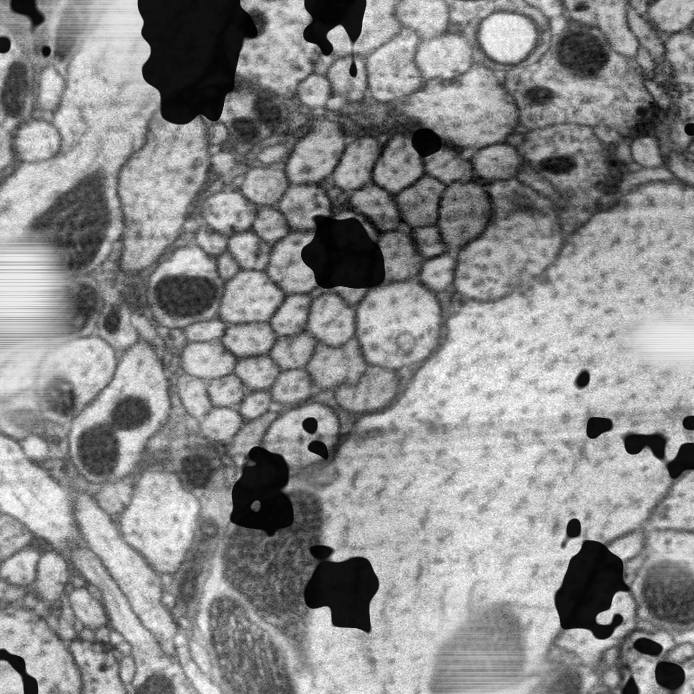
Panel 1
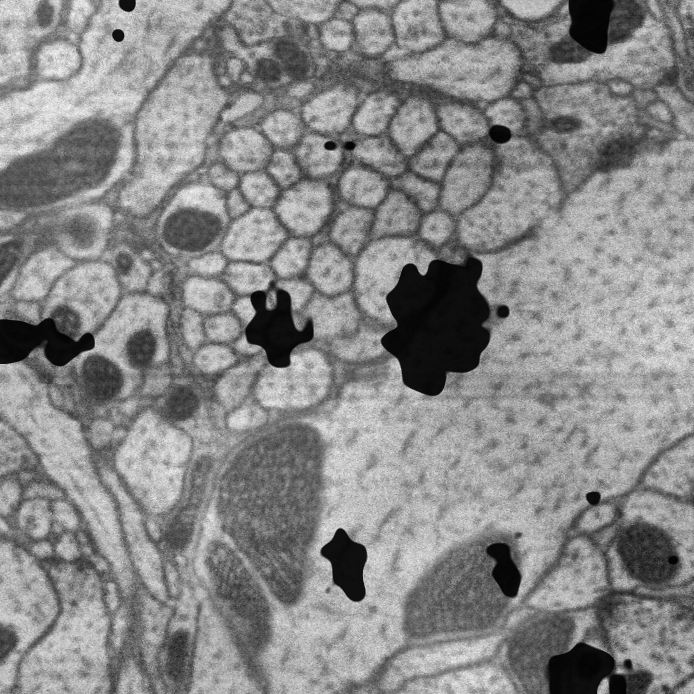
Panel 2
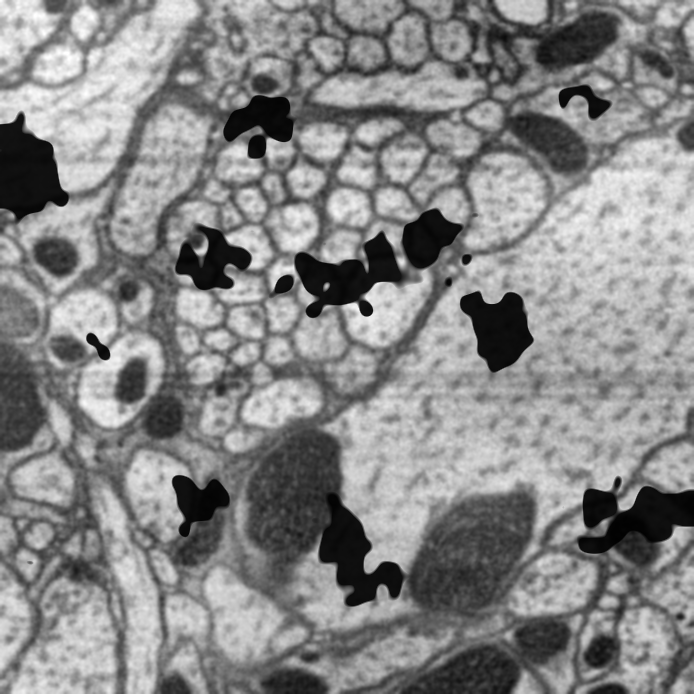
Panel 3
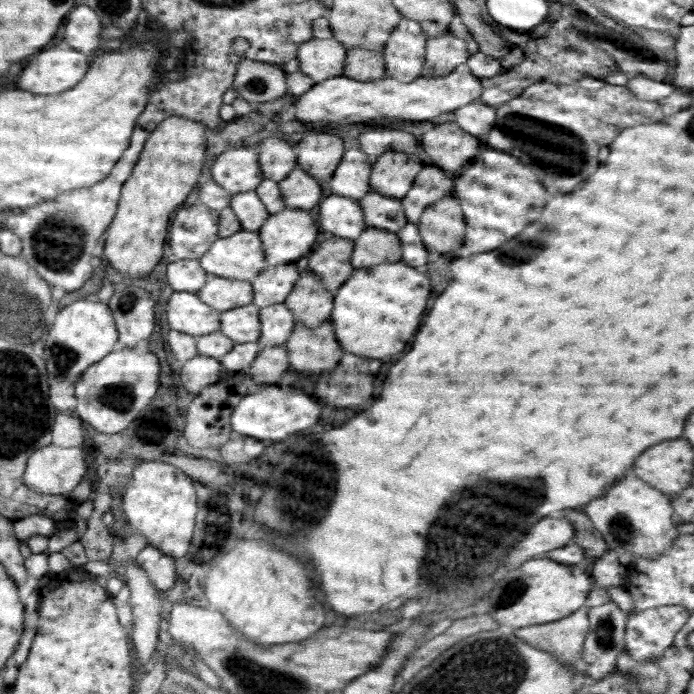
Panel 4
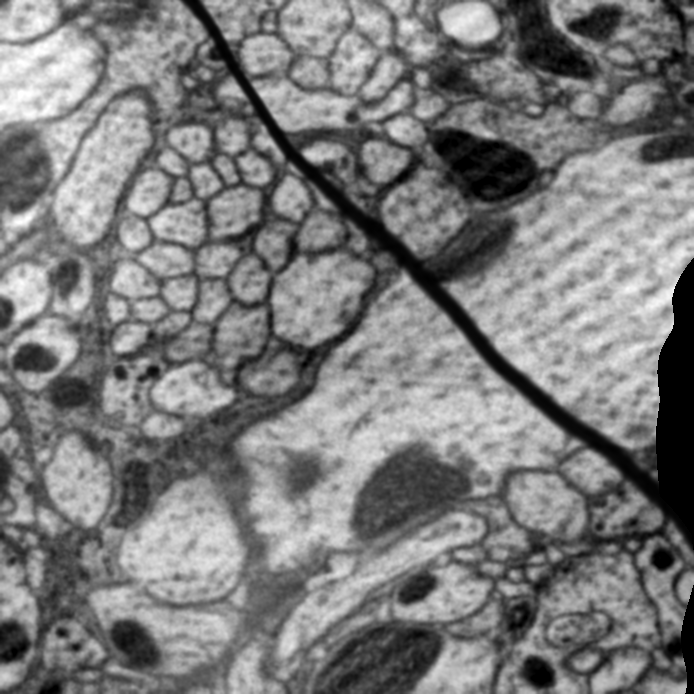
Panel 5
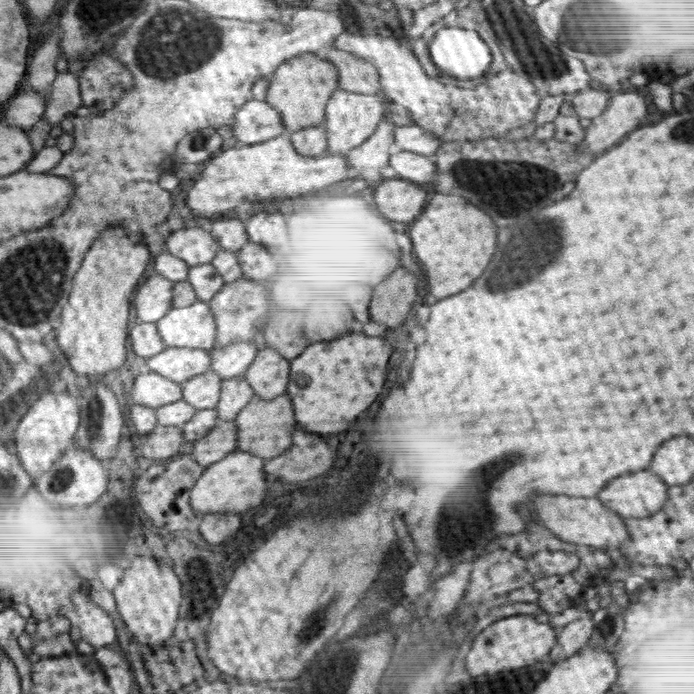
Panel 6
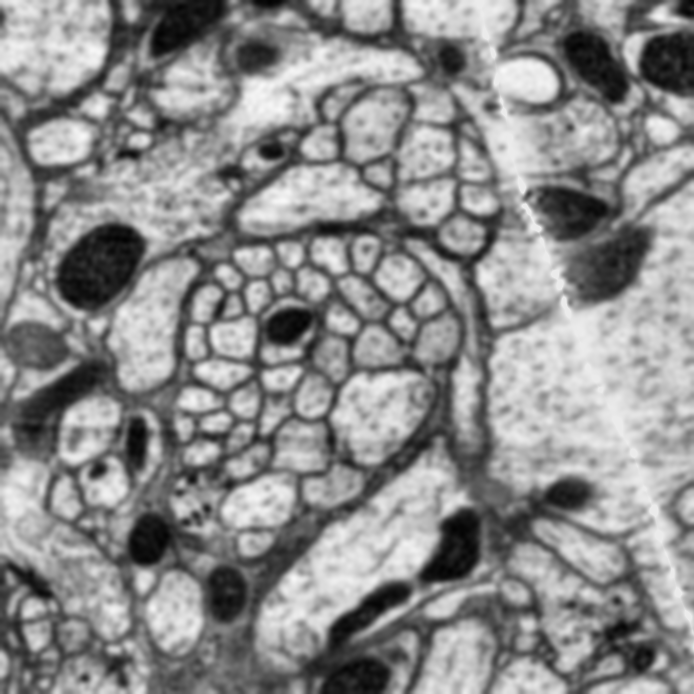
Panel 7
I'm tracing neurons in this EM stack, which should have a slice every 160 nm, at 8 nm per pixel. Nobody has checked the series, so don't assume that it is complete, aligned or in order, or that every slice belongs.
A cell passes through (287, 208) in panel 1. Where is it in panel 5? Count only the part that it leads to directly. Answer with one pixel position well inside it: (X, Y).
(255, 171)

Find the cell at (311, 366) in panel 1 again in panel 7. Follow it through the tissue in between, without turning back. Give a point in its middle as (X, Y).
(304, 447)

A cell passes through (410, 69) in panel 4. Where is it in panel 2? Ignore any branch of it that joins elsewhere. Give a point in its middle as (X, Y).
(416, 21)

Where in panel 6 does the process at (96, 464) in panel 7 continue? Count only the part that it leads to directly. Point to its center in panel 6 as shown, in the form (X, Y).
(78, 479)

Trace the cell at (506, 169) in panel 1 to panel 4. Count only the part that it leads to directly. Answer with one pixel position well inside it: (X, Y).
(476, 118)

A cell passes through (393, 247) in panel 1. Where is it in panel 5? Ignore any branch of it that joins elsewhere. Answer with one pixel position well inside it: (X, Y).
(322, 231)

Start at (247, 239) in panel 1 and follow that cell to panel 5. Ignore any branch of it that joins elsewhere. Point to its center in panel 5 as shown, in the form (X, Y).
(207, 183)

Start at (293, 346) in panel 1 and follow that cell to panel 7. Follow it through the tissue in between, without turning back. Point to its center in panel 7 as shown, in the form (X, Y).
(277, 409)

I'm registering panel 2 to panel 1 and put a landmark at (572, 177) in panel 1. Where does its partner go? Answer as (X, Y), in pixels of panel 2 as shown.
(590, 135)

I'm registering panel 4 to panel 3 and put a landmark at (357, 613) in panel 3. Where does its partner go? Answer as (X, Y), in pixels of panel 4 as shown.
(357, 613)

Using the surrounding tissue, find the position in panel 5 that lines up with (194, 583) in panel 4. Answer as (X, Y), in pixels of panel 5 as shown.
(102, 546)

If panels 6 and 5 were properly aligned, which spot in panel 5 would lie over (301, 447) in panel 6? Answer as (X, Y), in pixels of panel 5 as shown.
(261, 370)

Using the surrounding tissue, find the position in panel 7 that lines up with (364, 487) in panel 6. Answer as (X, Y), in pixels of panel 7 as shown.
(401, 510)

